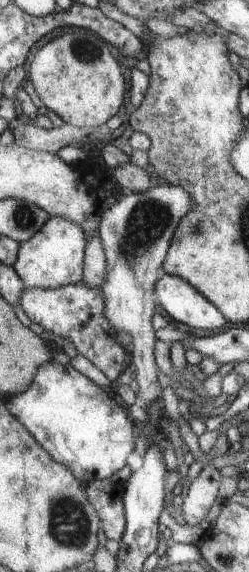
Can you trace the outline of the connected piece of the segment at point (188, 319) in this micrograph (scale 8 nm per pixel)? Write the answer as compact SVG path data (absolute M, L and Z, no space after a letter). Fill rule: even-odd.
M162 274L155 284L158 305L175 322L195 330L219 330L225 326L222 311L181 276Z

